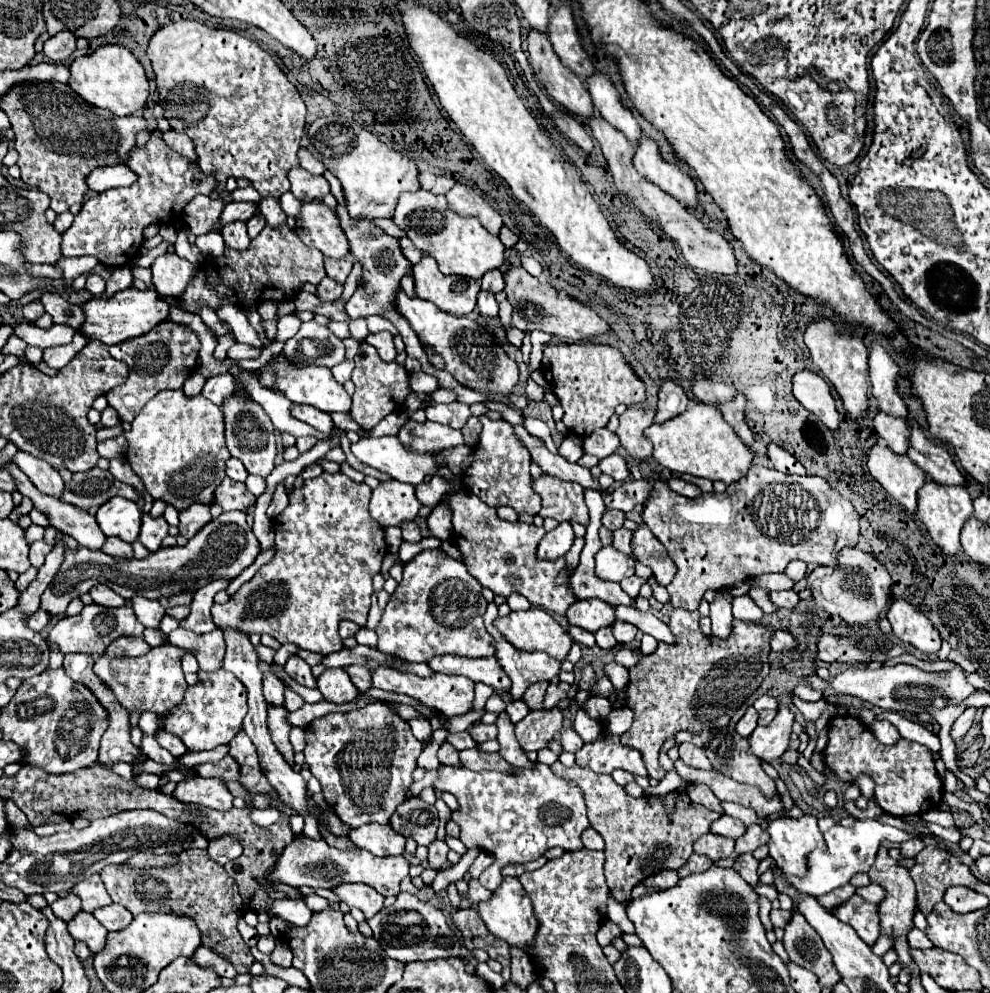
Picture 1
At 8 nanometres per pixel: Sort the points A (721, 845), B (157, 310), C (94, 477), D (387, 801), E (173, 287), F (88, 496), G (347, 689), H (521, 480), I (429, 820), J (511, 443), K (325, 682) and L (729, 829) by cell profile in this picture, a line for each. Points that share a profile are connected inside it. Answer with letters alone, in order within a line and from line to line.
A
B
C F
D
E
G K
H J
I
L

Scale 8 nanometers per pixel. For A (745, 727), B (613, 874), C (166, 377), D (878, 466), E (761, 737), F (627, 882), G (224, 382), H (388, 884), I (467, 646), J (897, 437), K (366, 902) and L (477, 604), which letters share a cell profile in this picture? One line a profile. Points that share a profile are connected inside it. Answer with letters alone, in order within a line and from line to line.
A
B F
C
D
E
G
H
I L
J
K

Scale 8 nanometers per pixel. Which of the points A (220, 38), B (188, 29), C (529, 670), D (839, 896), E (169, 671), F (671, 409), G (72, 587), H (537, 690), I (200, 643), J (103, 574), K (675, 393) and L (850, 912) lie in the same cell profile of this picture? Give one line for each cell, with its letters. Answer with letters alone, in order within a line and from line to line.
A B
C
D
E
F K
G J
H
I
L

